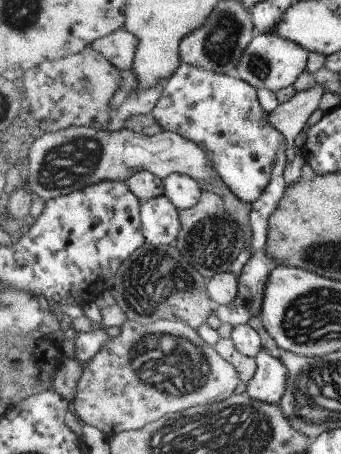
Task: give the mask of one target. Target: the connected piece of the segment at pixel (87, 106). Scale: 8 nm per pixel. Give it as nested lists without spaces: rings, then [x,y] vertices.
[[[91,48],[40,64],[27,72],[22,84],[29,115],[40,122],[46,133],[81,126],[106,129],[111,118],[109,102],[119,90],[117,70],[110,60]]]

